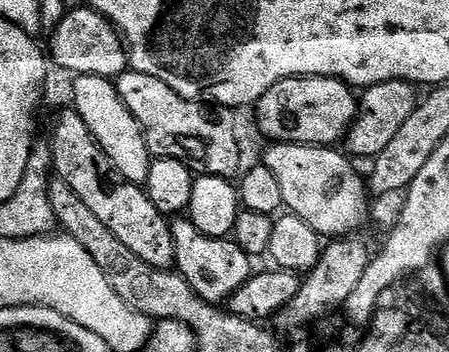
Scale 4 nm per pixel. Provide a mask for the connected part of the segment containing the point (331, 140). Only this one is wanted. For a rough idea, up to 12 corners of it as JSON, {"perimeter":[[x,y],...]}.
{"perimeter":[[326,76],[278,80],[257,102],[270,142],[334,146],[358,114]]}

